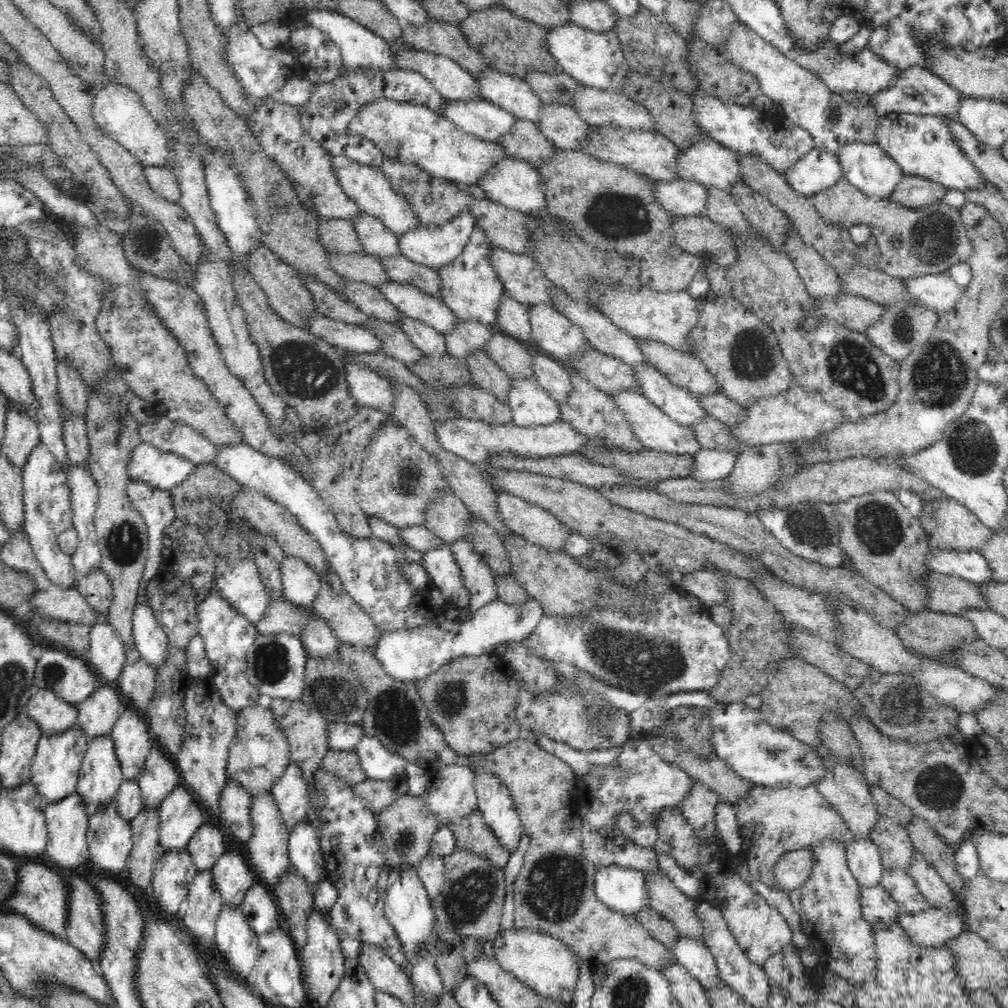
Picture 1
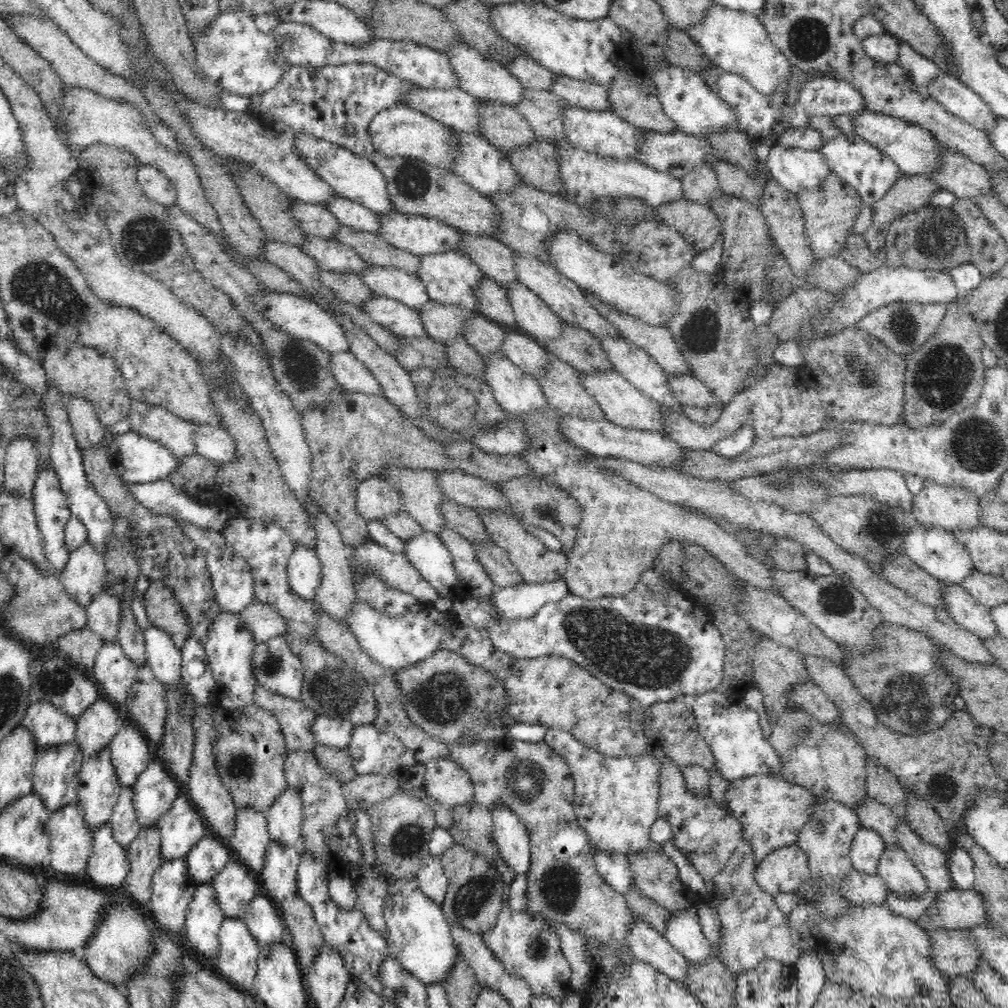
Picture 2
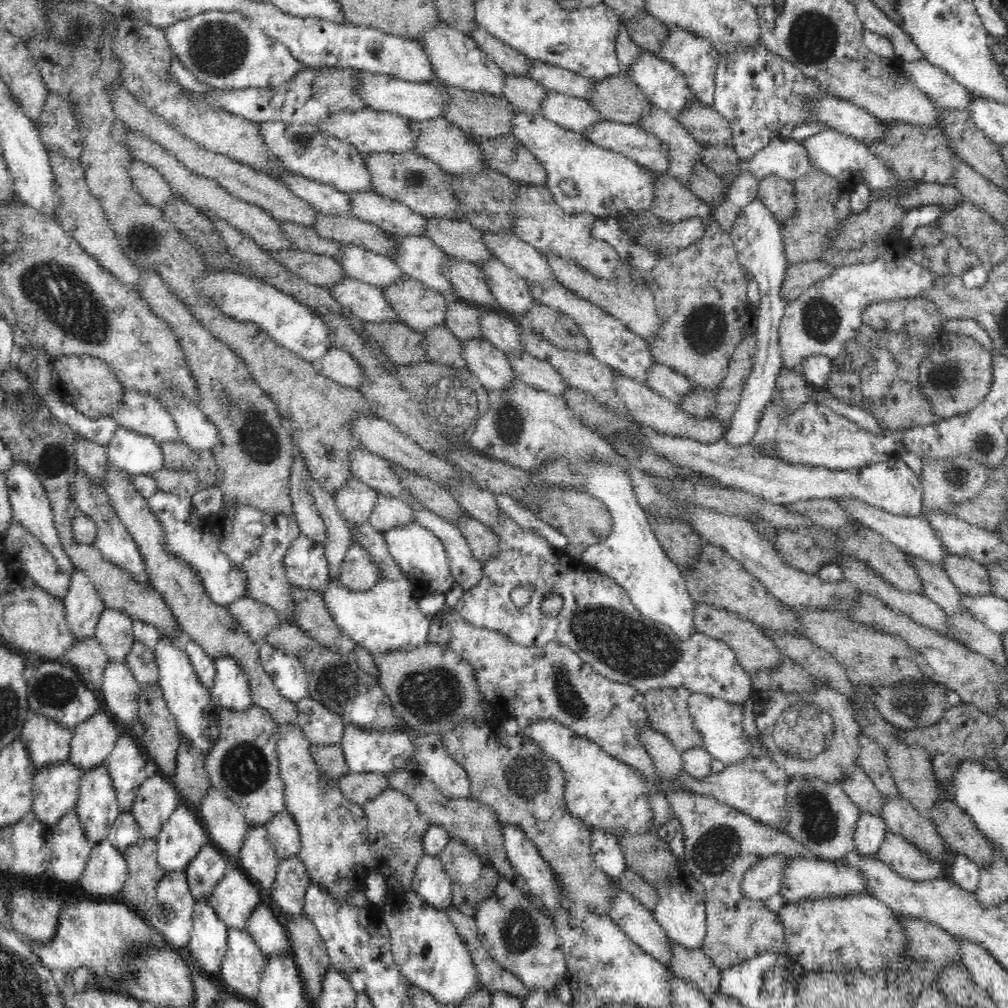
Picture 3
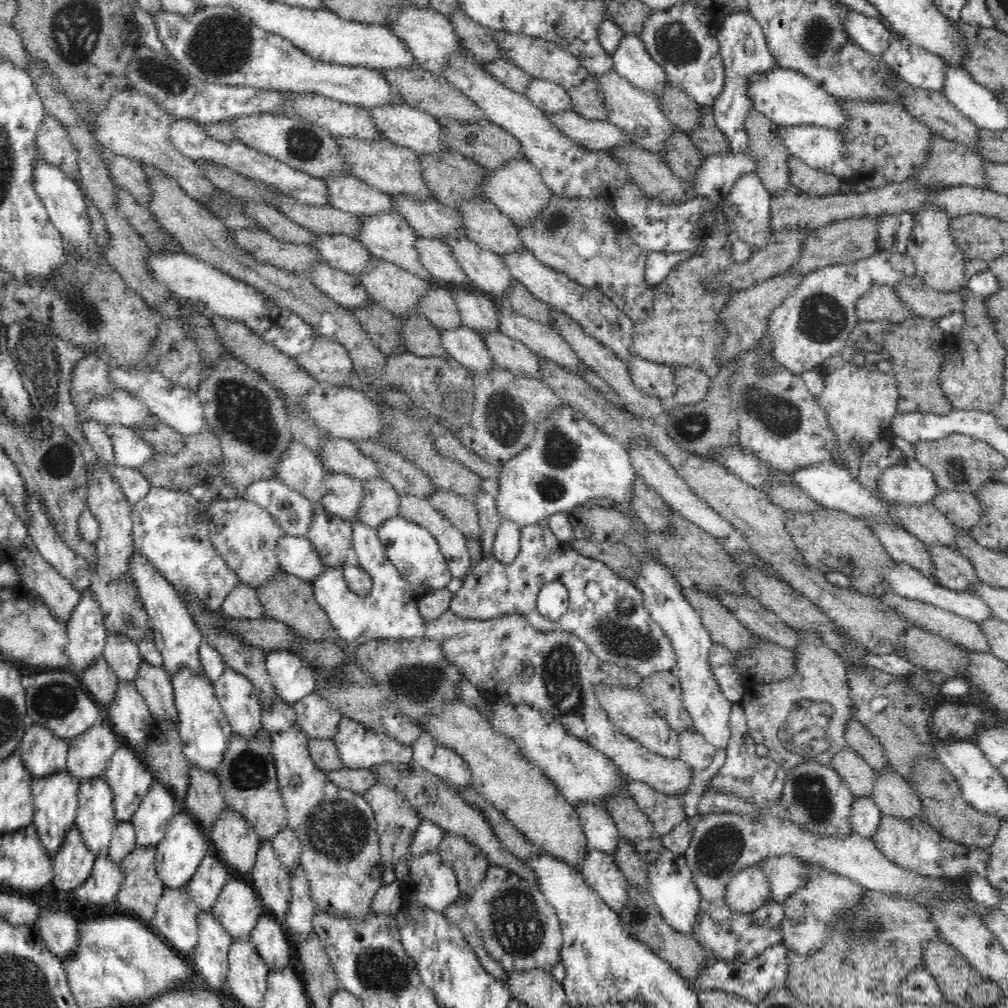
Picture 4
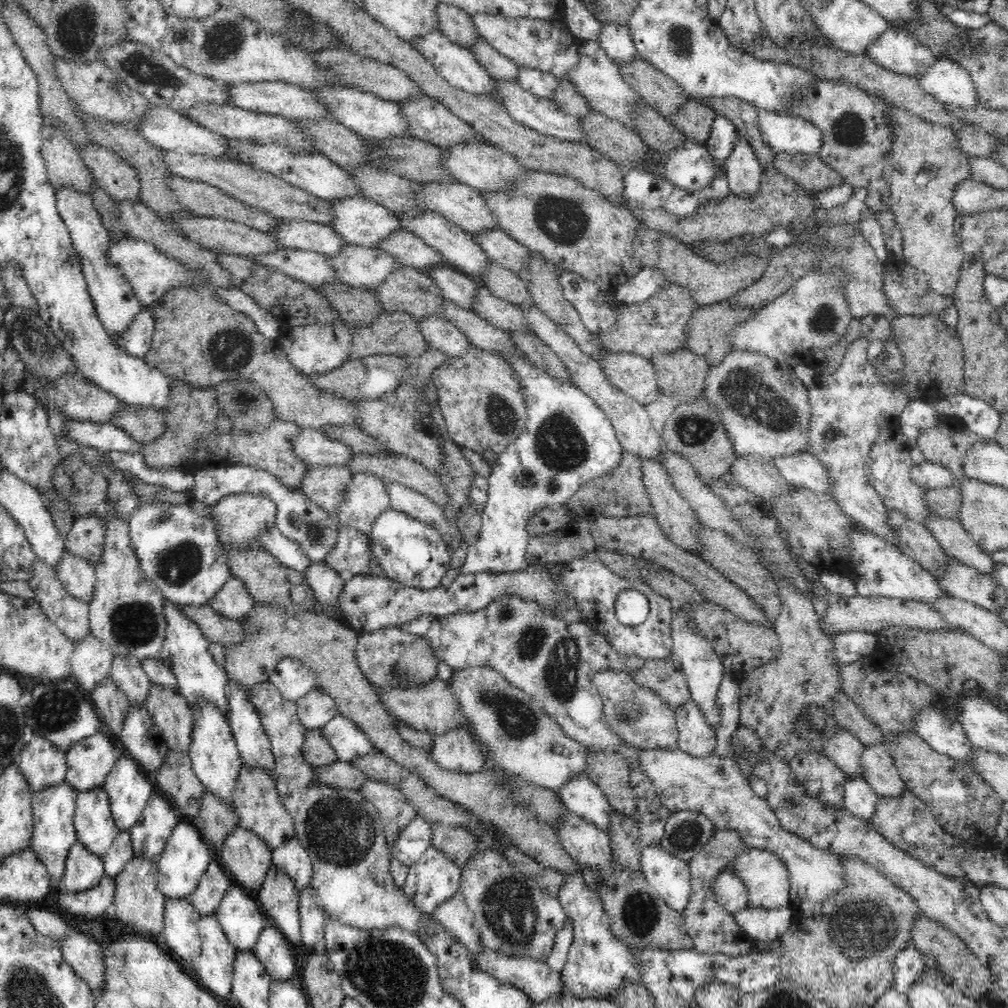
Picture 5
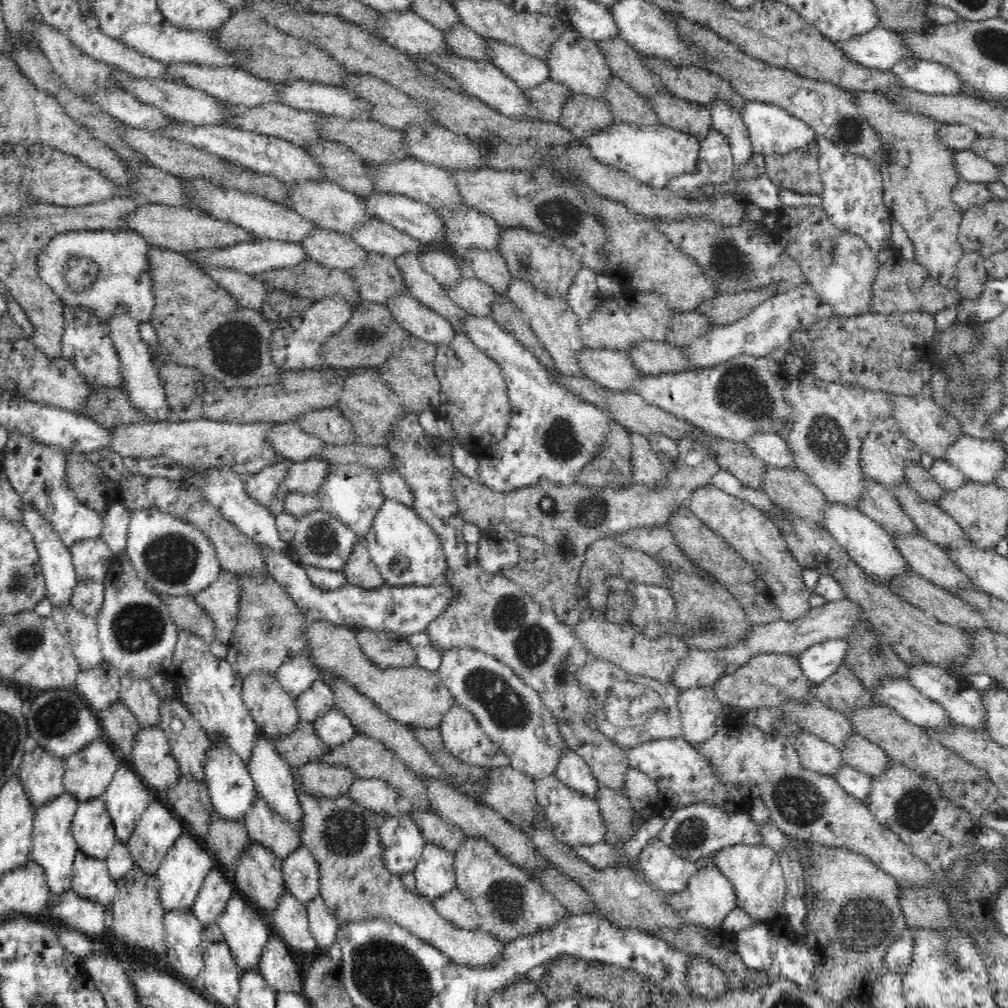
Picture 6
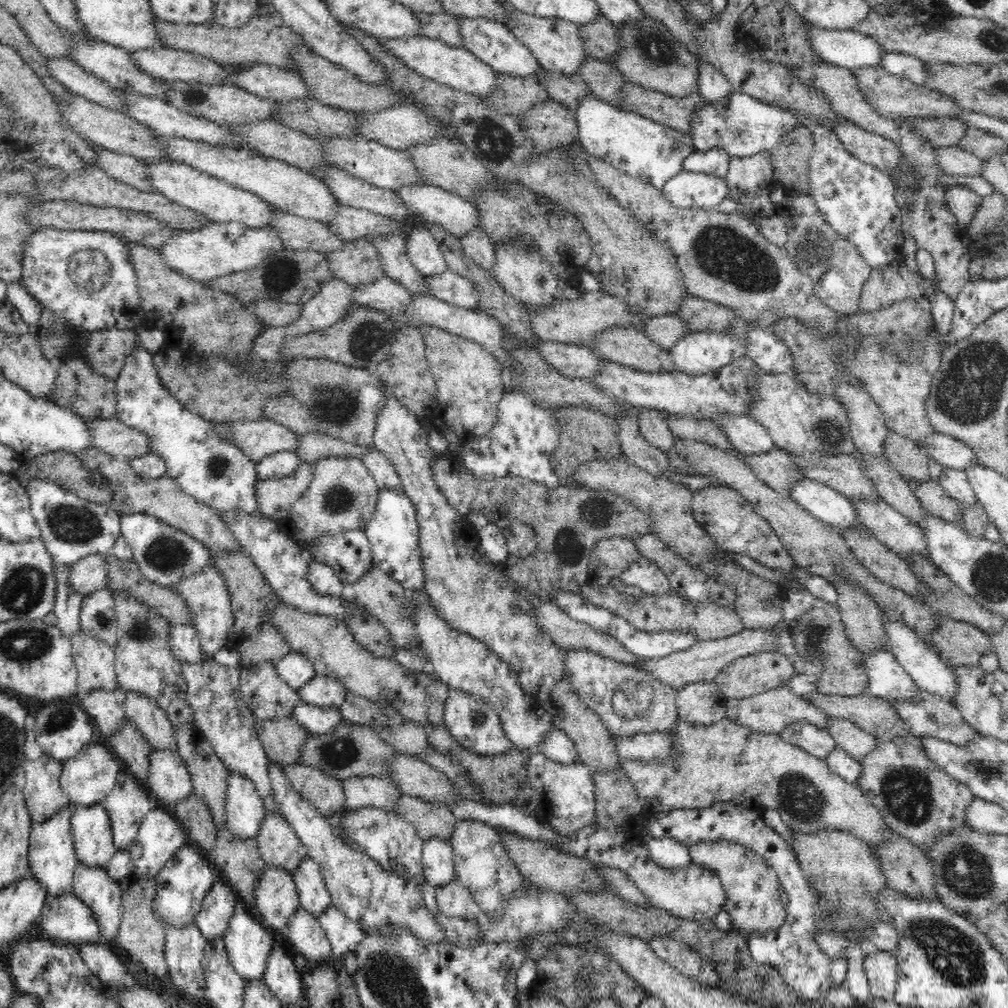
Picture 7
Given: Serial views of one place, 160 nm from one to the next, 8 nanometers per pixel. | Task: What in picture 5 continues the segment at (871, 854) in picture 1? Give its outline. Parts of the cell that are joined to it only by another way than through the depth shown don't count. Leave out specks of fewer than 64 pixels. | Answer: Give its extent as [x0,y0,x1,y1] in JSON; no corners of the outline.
[843,775,878,821]

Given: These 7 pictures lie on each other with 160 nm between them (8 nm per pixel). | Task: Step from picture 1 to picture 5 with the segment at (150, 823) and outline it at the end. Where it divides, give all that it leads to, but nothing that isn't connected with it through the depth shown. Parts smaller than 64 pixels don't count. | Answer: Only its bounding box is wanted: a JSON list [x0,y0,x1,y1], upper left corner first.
[112,856,167,940]

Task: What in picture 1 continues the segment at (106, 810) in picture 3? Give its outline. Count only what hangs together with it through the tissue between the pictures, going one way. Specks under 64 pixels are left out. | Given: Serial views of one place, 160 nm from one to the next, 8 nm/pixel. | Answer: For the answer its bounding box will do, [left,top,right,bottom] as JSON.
[77,735,124,818]

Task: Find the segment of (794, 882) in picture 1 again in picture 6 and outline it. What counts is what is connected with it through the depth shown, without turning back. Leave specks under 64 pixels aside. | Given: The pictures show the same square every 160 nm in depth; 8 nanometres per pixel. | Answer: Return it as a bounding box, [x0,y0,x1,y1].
[654,865,736,927]

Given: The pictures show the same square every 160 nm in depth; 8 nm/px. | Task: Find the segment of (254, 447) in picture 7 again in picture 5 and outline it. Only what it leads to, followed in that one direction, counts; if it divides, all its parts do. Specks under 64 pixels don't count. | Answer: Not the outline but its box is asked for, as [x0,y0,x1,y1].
[294,428,355,467]

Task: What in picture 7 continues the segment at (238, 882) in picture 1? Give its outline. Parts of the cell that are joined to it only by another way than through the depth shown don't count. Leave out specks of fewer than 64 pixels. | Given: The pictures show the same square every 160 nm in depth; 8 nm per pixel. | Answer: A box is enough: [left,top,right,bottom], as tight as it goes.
[222,902,274,982]

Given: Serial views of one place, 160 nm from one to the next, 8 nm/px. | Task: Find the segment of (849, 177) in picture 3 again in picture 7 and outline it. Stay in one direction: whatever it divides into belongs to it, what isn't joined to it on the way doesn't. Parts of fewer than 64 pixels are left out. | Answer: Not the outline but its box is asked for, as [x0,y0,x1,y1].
[690,92,800,158]

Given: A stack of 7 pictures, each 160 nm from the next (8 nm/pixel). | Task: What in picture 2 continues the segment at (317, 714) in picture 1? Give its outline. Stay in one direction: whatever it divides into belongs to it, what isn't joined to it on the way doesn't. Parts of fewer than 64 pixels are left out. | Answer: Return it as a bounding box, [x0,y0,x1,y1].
[253,684,317,752]

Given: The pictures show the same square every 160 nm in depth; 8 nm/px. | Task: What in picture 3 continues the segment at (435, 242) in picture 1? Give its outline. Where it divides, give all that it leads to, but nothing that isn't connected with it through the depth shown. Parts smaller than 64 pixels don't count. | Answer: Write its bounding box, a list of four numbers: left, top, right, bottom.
[348,193,426,236]

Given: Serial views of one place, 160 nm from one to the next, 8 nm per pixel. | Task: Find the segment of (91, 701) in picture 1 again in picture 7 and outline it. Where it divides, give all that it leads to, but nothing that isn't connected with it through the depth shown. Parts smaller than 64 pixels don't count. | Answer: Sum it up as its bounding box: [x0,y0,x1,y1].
[60,744,120,806]

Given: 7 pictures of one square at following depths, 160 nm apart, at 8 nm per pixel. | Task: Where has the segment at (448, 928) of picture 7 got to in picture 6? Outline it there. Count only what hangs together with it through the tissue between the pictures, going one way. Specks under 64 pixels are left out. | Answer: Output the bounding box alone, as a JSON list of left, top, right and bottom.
[295,777,505,968]

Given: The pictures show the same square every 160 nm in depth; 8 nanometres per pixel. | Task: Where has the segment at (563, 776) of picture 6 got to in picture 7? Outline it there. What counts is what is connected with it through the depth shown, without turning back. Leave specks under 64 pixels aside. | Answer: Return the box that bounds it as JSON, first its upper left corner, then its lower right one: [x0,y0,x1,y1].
[540,726,579,766]

